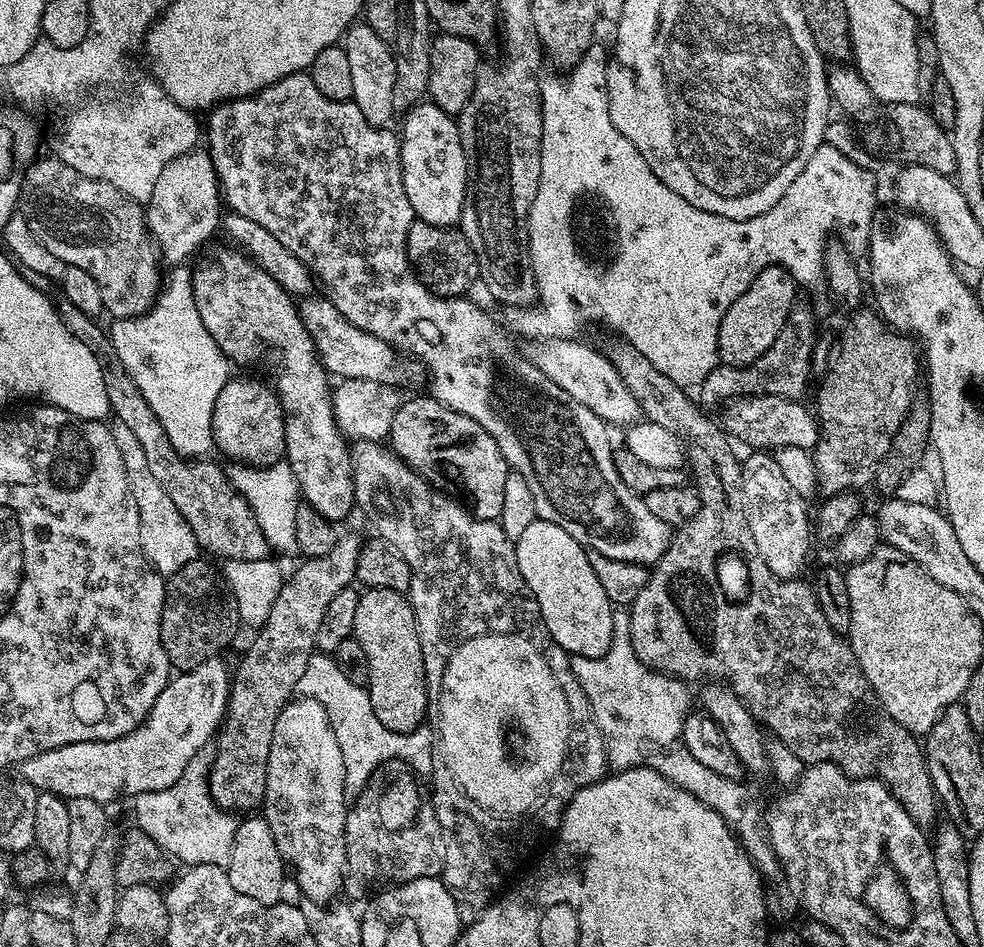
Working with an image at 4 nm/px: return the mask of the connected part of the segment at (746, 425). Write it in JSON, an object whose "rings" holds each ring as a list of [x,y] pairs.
{"rings":[[[737,396],[723,405],[722,427],[733,441],[741,440],[752,450],[775,450],[782,446],[812,450],[820,438],[818,421],[800,403],[799,399],[788,400],[784,396]]]}

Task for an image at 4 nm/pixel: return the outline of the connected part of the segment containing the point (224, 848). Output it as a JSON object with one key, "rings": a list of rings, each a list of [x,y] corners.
{"rings":[[[202,751],[190,758],[190,766],[166,790],[143,792],[135,797],[135,827],[145,832],[169,857],[178,859],[184,866],[193,864],[218,864],[227,866],[230,862],[230,850],[234,846],[237,817],[233,813],[219,808],[208,793],[208,771],[212,769],[212,756]]]}

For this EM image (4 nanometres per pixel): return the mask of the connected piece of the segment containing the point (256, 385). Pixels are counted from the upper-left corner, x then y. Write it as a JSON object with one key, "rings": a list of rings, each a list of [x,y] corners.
{"rings":[[[240,374],[237,378],[229,378],[226,386],[222,386],[222,394],[218,394],[218,402],[214,402],[214,418],[212,419],[212,439],[217,449],[221,448],[230,459],[244,466],[267,466],[279,464],[285,459],[286,426],[284,425],[284,408],[280,405],[280,397],[275,387],[269,386],[263,379],[251,380],[251,375]]]}

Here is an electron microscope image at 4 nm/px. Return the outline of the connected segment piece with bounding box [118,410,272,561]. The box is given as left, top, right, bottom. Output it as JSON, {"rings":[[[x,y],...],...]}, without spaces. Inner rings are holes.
{"rings":[[[124,412],[118,416],[118,420],[134,430],[134,438],[138,438],[138,443],[142,445],[142,454],[146,454],[150,474],[169,495],[178,512],[186,518],[201,551],[218,554],[224,560],[258,561],[269,557],[272,549],[260,523],[250,510],[249,503],[232,487],[226,472],[208,458],[191,460],[180,457],[170,445],[162,424],[153,412]]]}

